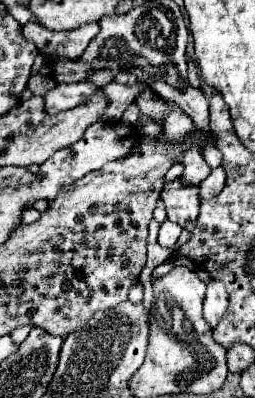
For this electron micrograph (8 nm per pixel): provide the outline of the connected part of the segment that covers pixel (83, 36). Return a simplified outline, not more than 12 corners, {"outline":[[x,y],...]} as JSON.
{"outline":[[38,23],[20,27],[42,57],[78,59],[98,33],[98,23],[56,33]]}

